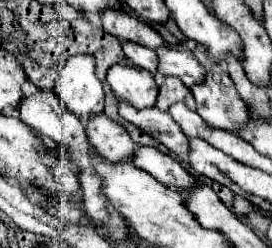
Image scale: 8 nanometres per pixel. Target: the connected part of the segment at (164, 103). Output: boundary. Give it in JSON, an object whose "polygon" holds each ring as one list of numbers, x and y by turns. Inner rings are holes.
{"polygon":[[165,77,159,97,157,97,157,109,167,111,177,101,183,101,183,103,187,103,189,109,195,109,195,99,193,99,191,91,187,91,187,87,183,87,183,83,179,83,179,79]]}

